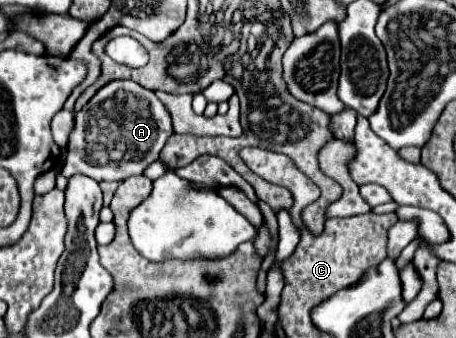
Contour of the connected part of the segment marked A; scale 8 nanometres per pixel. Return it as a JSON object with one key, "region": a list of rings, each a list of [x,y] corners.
{"region":[[[113,80],[103,86],[85,106],[75,112],[75,130],[69,136],[63,176],[89,176],[97,182],[139,176],[159,158],[165,140],[173,134],[171,116],[155,92],[133,80]]]}

